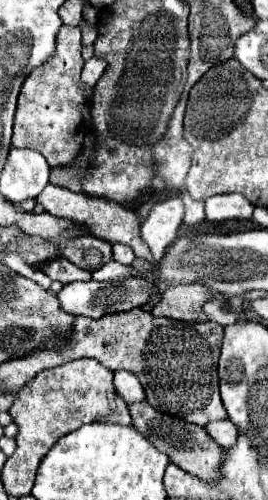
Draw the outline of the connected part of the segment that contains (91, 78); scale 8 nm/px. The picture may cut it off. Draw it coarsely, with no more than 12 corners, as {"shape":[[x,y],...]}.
{"shape":[[91,57],[83,67],[81,81],[87,87],[101,79],[107,61]]}

